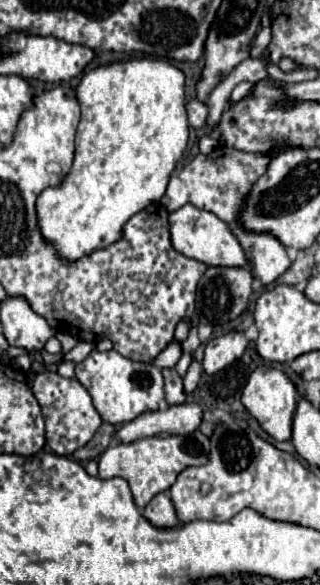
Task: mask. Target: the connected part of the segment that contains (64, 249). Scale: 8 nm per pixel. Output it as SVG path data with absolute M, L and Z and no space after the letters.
M141 58L99 66L81 78L77 98L81 104L81 122L75 136L73 166L61 184L45 188L37 196L37 226L41 236L67 262L81 260L95 250L119 242L127 220L163 198L169 176L183 156L189 138L185 76L169 62Z

